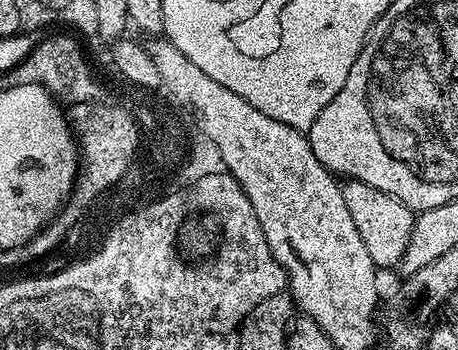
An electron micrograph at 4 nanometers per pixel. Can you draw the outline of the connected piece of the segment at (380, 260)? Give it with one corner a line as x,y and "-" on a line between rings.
347,179
342,184
342,189
345,206
353,216
353,225
357,225
357,233
361,233
361,241
365,241
365,249
369,257
373,257
376,268
398,268
410,243
416,212
397,201
397,197
381,193
381,189
373,189
373,185
365,185
355,179

